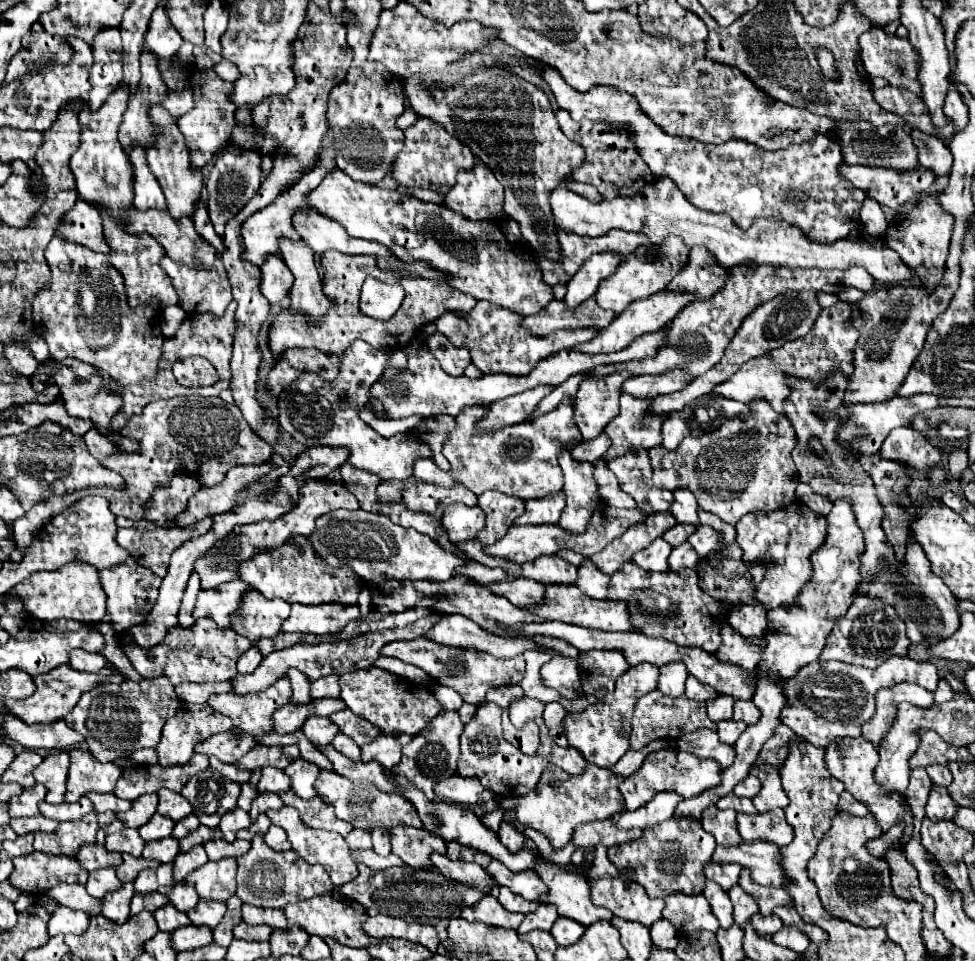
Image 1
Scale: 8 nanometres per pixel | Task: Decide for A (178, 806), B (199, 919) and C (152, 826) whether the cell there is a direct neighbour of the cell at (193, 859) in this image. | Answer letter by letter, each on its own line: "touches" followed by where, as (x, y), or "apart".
A: apart
B: apart
C: apart

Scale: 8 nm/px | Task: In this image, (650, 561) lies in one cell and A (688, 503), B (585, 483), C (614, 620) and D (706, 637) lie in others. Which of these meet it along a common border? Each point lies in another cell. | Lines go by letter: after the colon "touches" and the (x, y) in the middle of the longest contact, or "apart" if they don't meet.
A: apart
B: apart
C: apart
D: touches (647, 569)

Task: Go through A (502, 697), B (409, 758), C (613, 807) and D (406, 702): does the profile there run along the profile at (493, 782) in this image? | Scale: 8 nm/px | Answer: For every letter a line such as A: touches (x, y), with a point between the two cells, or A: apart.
A: touches (496, 705)
B: touches (459, 748)
C: touches (560, 769)
D: apart

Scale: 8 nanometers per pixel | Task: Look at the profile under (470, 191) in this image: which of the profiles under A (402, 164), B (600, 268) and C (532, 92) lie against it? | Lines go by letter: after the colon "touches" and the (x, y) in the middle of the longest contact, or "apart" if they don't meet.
A: touches (458, 173)
B: apart
C: touches (497, 180)

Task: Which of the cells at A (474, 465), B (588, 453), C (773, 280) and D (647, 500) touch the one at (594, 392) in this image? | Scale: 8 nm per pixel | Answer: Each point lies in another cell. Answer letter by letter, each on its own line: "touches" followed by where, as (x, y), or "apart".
A: touches (576, 423)
B: touches (592, 438)
C: touches (600, 378)
D: apart

